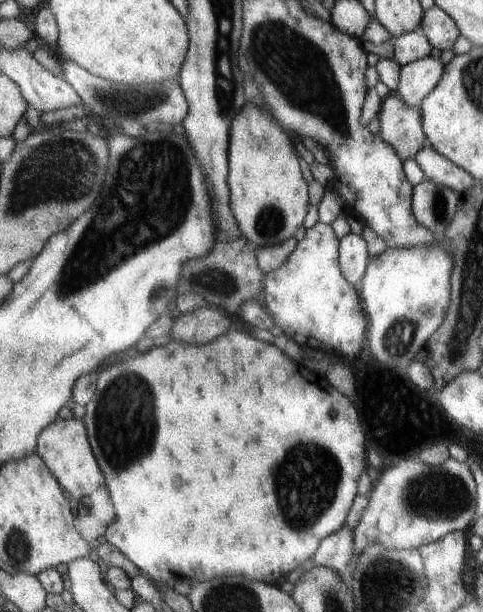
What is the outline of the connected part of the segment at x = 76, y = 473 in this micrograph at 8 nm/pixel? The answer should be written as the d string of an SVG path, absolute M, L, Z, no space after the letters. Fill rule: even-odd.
M61 418L57 424L49 426L41 434L38 453L45 459L57 480L60 480L65 490L75 500L87 500L89 494L99 490L99 486L107 486L108 479L104 469L101 468L100 461L97 460L96 452L93 450L85 419L63 420Z

